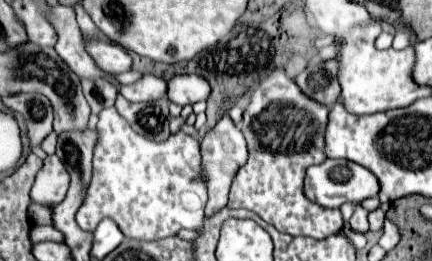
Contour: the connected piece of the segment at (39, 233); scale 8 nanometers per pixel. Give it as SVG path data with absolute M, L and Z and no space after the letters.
M34 225L30 229L30 239L32 239L32 243L40 243L40 241L56 241L56 243L60 241L60 243L64 243L64 235L60 235L58 229L44 227L44 225Z

